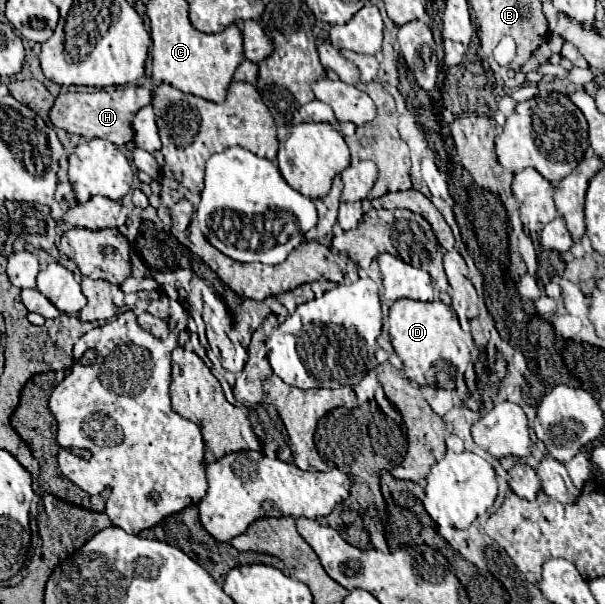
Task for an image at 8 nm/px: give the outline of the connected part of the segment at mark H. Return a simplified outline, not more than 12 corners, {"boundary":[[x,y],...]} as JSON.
{"boundary":[[143,86],[63,92],[53,126],[117,146],[133,140]]}

